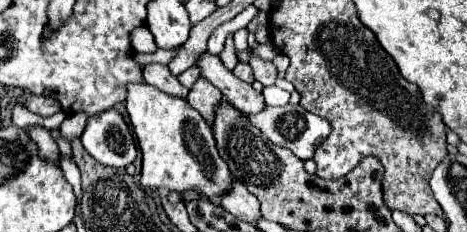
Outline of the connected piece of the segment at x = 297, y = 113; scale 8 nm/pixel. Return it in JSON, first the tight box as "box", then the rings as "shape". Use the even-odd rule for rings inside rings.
{"box":[248,104,330,160],"shape":[[[300,104],[296,106],[266,106],[266,110],[262,110],[260,114],[248,116],[252,124],[256,124],[262,134],[276,146],[284,146],[290,152],[294,152],[294,156],[298,156],[300,160],[310,160],[314,156],[314,150],[318,148],[318,144],[322,144],[322,140],[326,140],[326,136],[330,134],[330,122],[306,112],[304,108],[300,108]]]}

